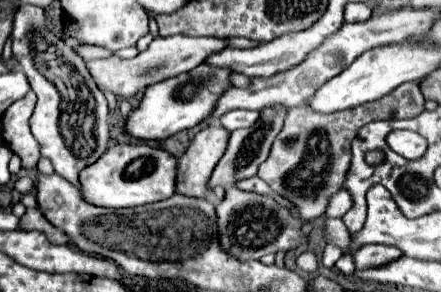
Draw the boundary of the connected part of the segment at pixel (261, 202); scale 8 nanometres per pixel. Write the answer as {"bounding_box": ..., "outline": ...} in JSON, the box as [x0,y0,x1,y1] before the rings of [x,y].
{"bounding_box":[216,188,306,260],"outline":[[[228,188],[226,198],[216,206],[222,248],[240,260],[260,260],[266,254],[276,254],[278,250],[288,252],[302,244],[306,236],[300,234],[300,222],[290,216],[274,198],[256,192],[244,192],[238,188]]]}

